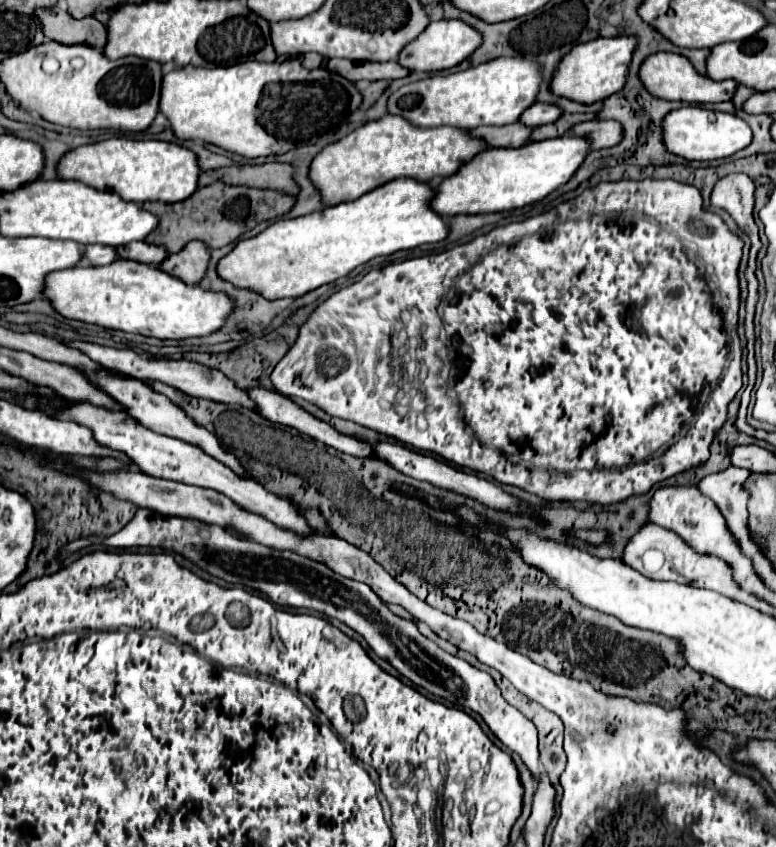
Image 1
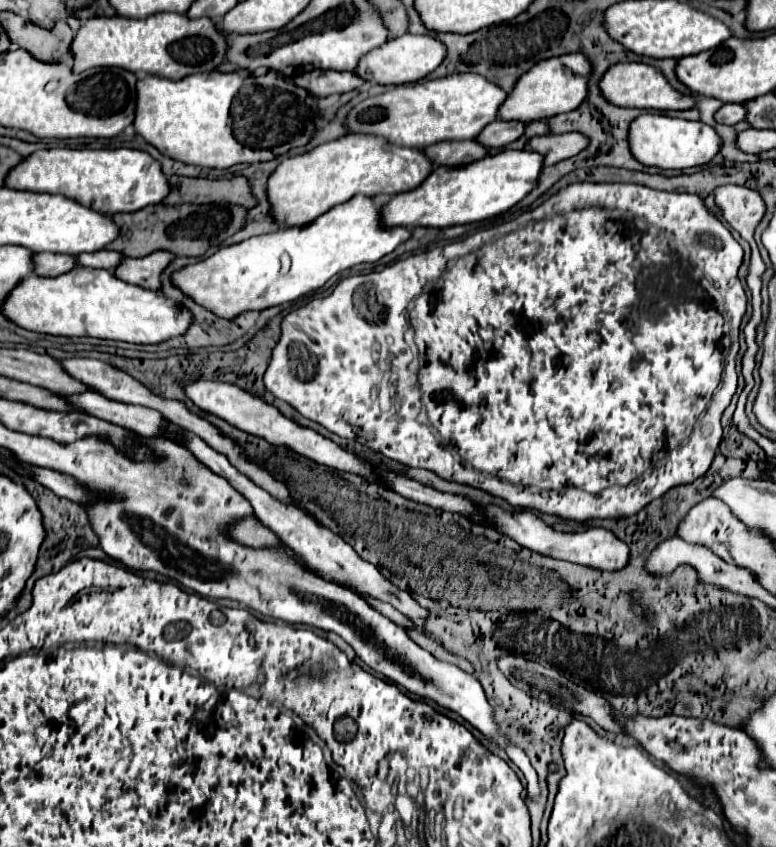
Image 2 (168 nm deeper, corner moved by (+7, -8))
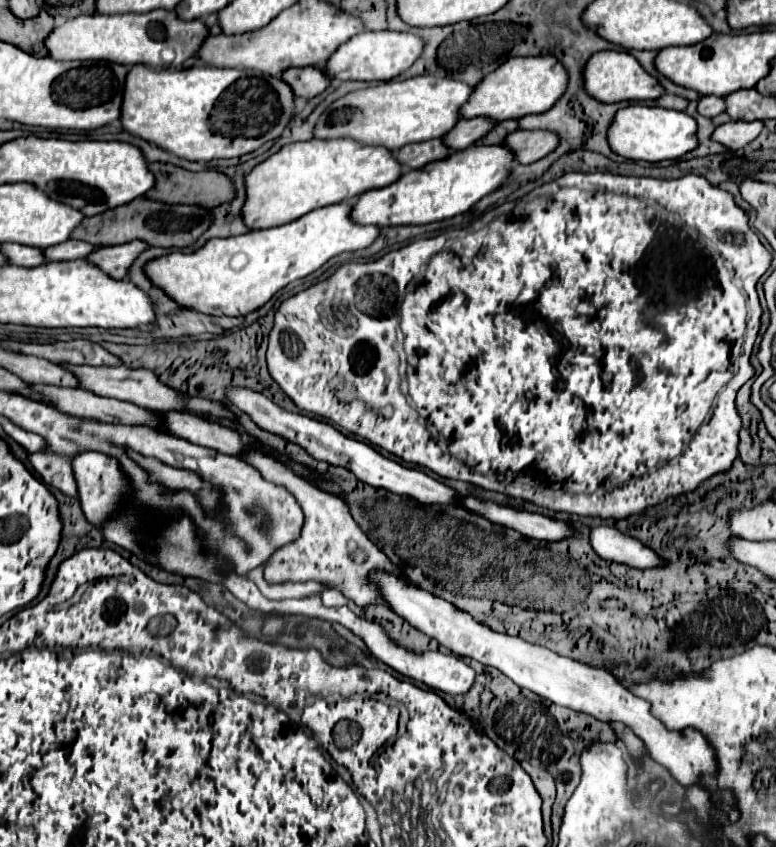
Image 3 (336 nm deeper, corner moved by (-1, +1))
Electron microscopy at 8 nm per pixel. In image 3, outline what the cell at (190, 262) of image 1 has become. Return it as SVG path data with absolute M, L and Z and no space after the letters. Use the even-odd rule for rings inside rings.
M139 240L117 244L117 246L103 246L103 248L93 250L93 254L89 254L87 262L93 262L93 266L101 268L113 280L123 280L131 262L137 258L137 254L141 254L147 248L149 246Z

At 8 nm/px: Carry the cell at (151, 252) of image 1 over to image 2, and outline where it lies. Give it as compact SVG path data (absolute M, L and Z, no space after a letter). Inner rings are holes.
M95 251L89 255L77 255L77 261L81 267L95 267L95 269L107 269L107 271L115 271L117 265L121 265L125 257L119 255L117 251Z

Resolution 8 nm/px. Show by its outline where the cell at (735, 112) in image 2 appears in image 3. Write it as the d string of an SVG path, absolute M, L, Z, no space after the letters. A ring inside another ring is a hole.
M701 96L699 102L697 102L697 112L699 112L701 116L707 116L707 118L717 116L717 114L721 114L723 110L725 110L725 102L723 102L723 98L719 98L719 96Z

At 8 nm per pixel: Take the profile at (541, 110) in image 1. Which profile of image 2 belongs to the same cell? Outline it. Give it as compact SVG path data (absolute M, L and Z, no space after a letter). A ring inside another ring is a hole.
M495 121L493 125L489 123L487 129L481 131L481 135L477 139L481 139L481 143L485 143L485 147L503 147L511 141L517 141L523 133L525 133L527 123L523 121Z

